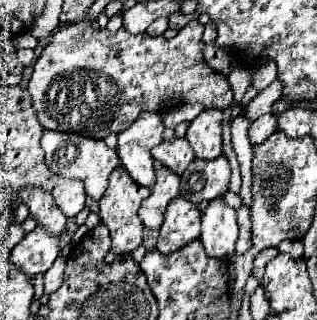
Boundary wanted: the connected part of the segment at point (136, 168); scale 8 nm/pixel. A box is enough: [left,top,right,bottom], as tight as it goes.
[117,113,163,187]

